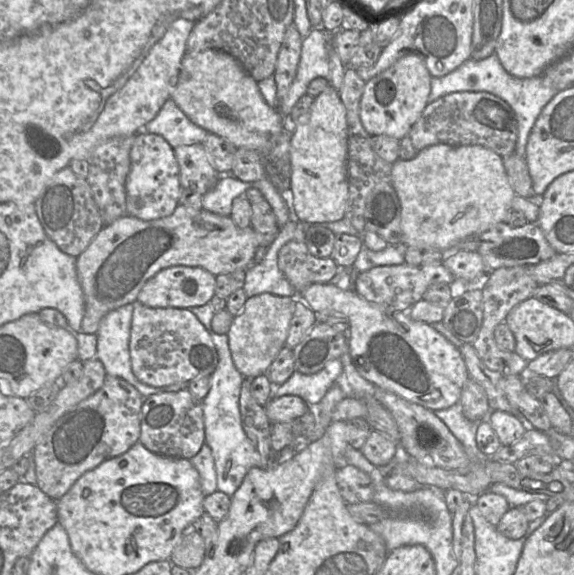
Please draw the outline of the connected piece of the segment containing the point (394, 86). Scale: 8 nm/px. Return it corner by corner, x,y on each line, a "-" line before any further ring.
407,54
368,80
360,101
360,119
368,134
402,139
428,104
431,78
424,61
416,54

